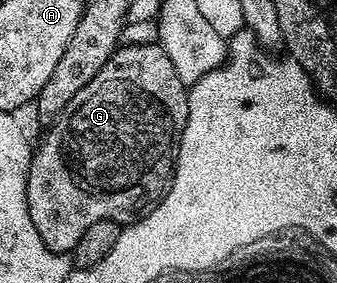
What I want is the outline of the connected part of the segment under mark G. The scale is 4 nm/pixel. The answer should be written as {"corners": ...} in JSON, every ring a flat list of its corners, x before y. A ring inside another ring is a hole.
{"corners":[[156,41,118,46,97,76,72,92,66,109,35,148,26,185,31,220,43,243,60,254,73,252,93,223,139,217,160,204,172,186,180,138,188,120,189,88,178,79,173,62]]}

